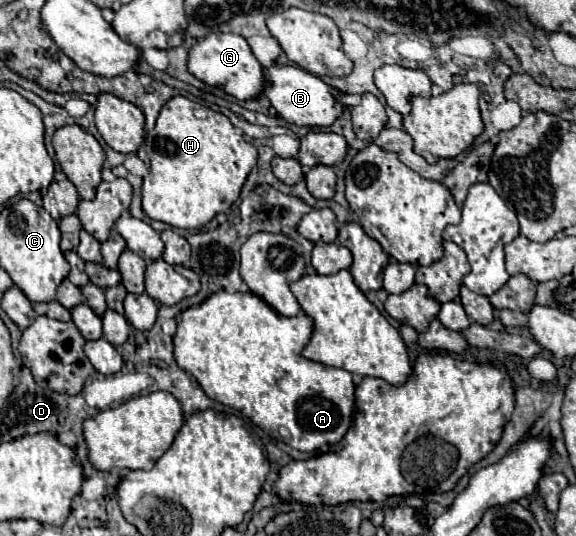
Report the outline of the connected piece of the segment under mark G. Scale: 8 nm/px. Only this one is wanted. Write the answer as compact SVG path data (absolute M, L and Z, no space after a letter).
M211 33L189 51L189 71L207 85L221 87L239 101L255 99L265 89L263 65L253 55L247 39L235 33Z

